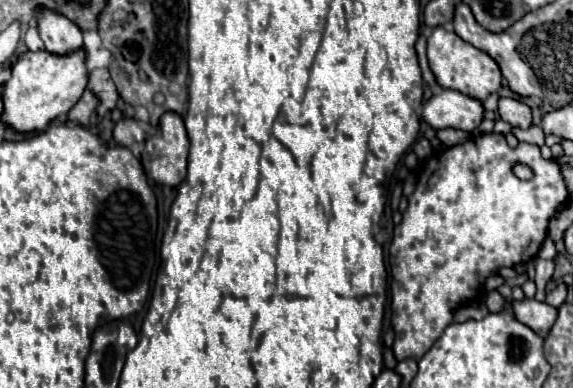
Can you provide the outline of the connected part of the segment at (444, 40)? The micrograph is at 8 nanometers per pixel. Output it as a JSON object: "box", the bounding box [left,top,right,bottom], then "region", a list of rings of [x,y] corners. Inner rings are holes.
{"box":[427,26,501,100],"region":[[[445,26],[433,28],[431,36],[427,38],[427,60],[429,60],[431,72],[435,74],[437,84],[443,88],[457,90],[475,100],[485,100],[489,94],[501,88],[501,70],[497,62],[489,54],[461,40],[453,30],[447,30]]]}

